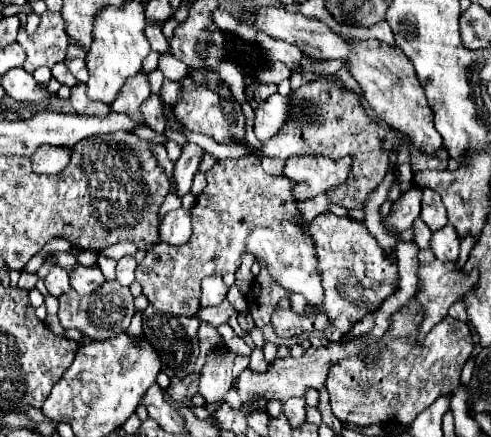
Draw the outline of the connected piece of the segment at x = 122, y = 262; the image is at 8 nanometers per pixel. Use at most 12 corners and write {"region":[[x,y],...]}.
{"region":[[135,257],[117,261],[117,281],[131,285],[135,281]]}

